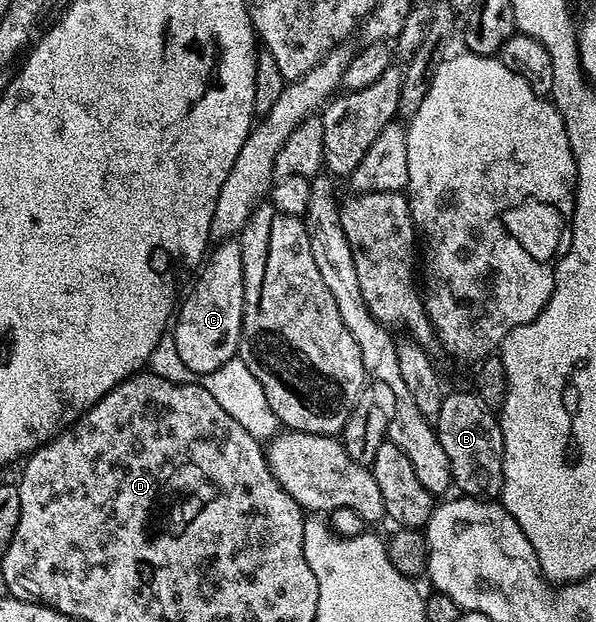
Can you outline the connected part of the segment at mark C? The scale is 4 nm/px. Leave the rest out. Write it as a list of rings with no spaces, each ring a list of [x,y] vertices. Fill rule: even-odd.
[[[229,239],[222,241],[216,249],[215,253],[213,250],[209,254],[208,260],[193,278],[195,281],[190,294],[181,298],[172,325],[176,351],[194,375],[211,373],[231,361],[237,354],[241,339],[244,311],[244,263],[241,247],[237,240]]]

